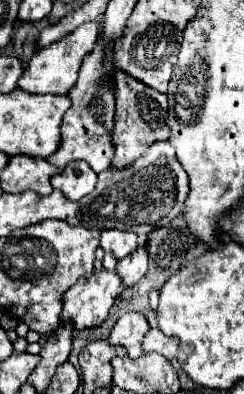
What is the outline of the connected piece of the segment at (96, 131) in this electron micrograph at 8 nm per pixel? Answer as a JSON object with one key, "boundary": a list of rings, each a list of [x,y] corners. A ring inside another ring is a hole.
{"boundary":[[[99,37],[95,49],[89,53],[89,57],[85,57],[85,61],[81,65],[77,85],[69,91],[73,105],[69,107],[69,111],[65,113],[63,123],[61,123],[61,131],[63,131],[61,149],[57,149],[57,153],[53,153],[53,157],[49,157],[49,163],[59,169],[65,169],[71,161],[87,161],[95,173],[107,171],[111,167],[111,161],[115,155],[113,141],[111,141],[115,97],[113,97],[111,75],[105,77],[101,73],[101,45],[105,45],[105,41],[101,41],[101,37]]]}

